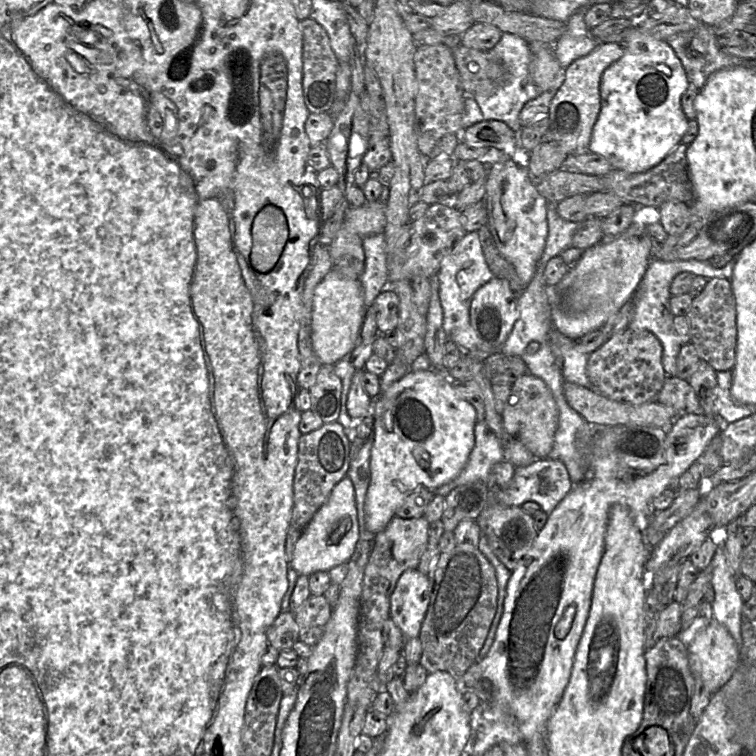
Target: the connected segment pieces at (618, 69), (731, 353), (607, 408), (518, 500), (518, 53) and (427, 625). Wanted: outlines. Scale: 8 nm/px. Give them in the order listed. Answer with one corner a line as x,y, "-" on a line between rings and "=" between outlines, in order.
628,28
624,55
602,74
601,109
593,127
589,150
606,158
616,170
642,173
658,165
678,144
688,128
681,108
681,97
689,86
686,71
666,40
656,39
646,31
=
707,279
704,290
693,299
687,315
690,327
690,342
700,360
707,362
716,371
731,371
736,361
736,305
730,280
=
569,381
564,382
563,388
565,398
570,407
577,411
590,426
595,428
611,426
655,426
665,429
667,432
667,429
671,428
678,417
672,408
656,401
638,405
619,402
601,395
594,389
586,388
=
536,459
528,466
515,468
511,484
507,488
492,487
488,491
486,507
511,507
533,501
548,515
571,491
573,483
563,462
555,459
=
503,33
500,41
489,52
502,67
504,76
501,83
489,95
473,95
485,120
506,123
515,133
522,130
520,113
526,103
540,95
533,79
532,47
524,38
511,33
=
457,544
451,551
440,553
428,577
431,582
431,598
419,635
422,653
435,664
437,671
447,671
458,679
477,662
494,619
498,595
495,570
478,547

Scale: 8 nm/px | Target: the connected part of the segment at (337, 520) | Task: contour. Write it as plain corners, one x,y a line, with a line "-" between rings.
344,477
332,489
327,502
317,510
298,539
290,566
299,575
310,576
317,571
329,571
347,563
355,552
359,540
359,524
355,490
349,477

